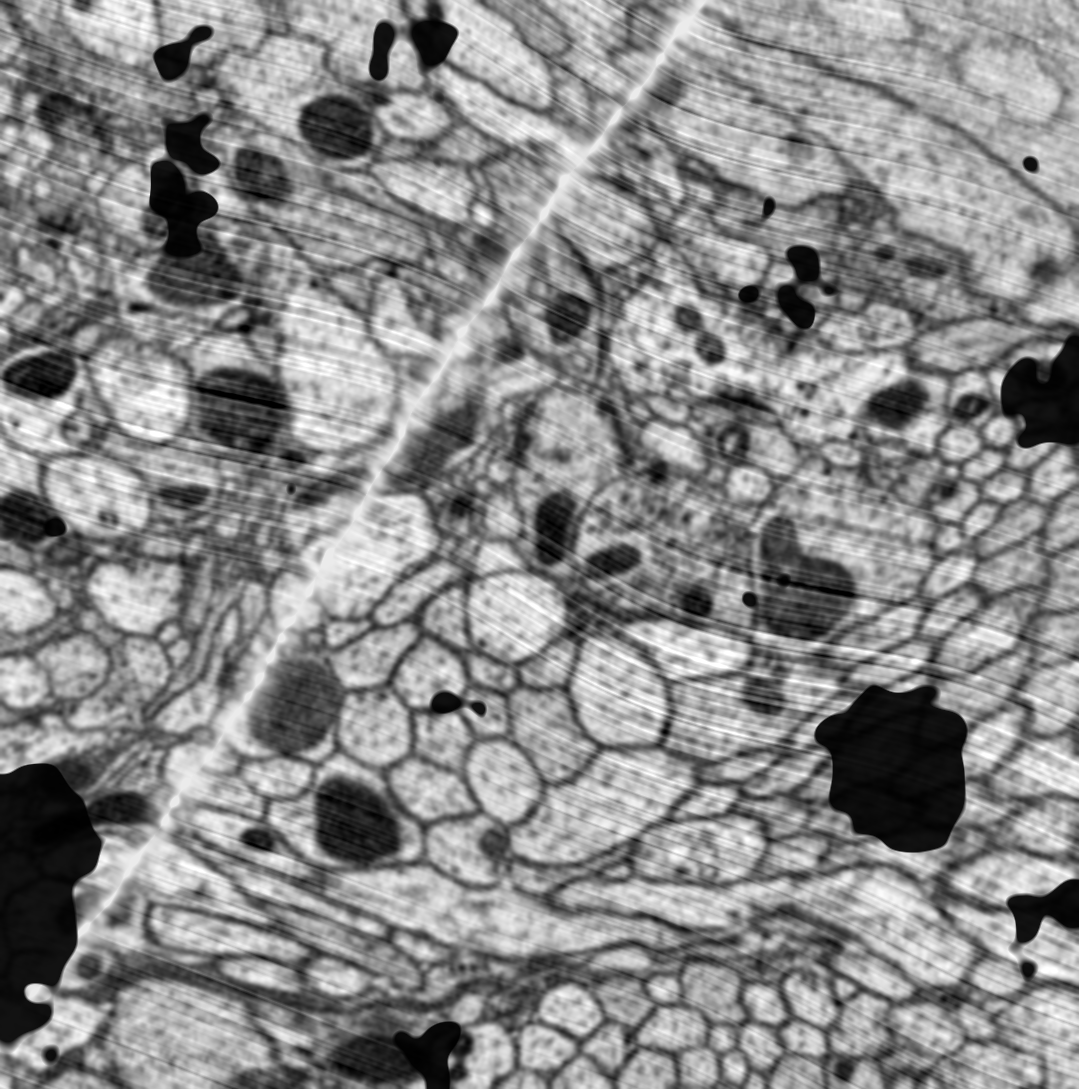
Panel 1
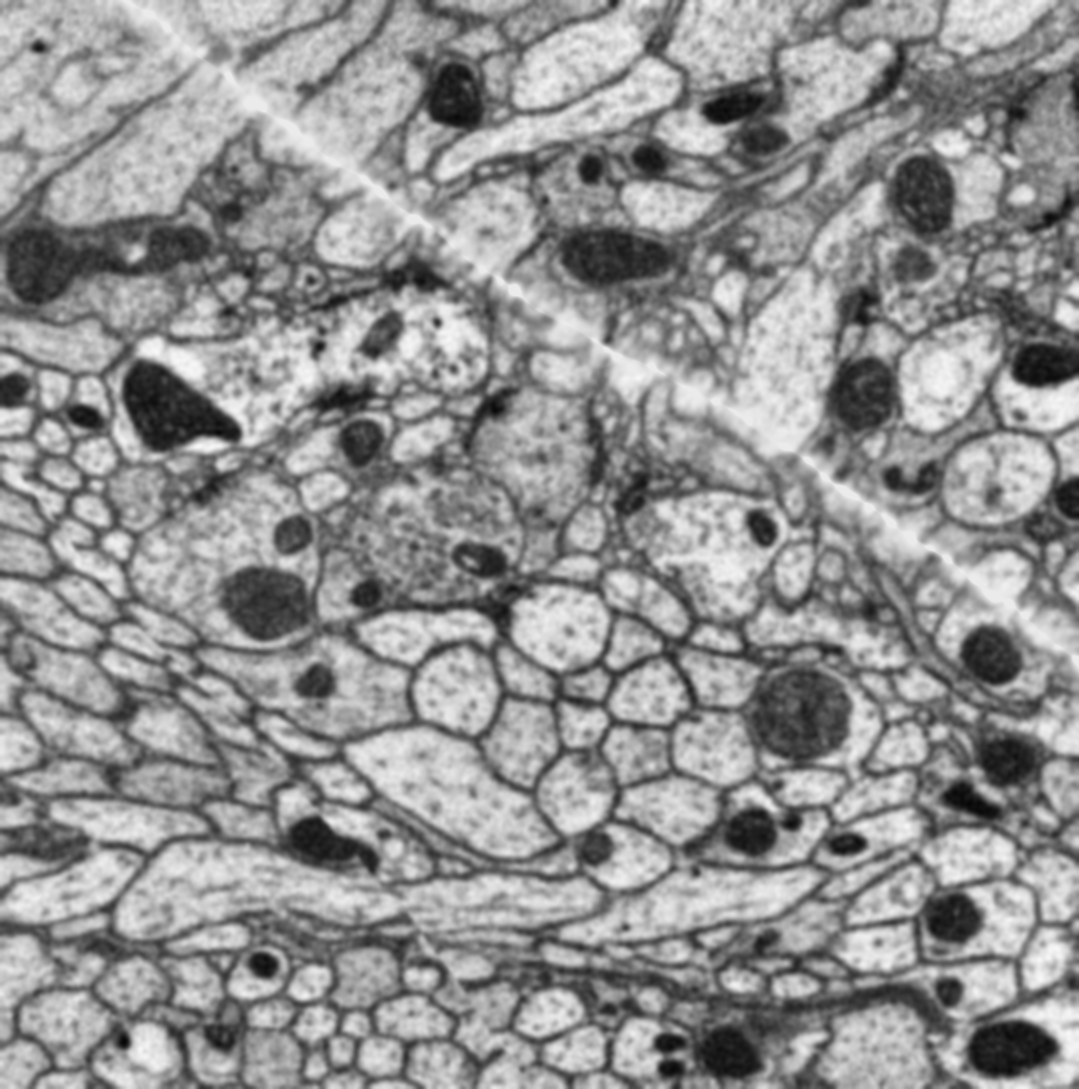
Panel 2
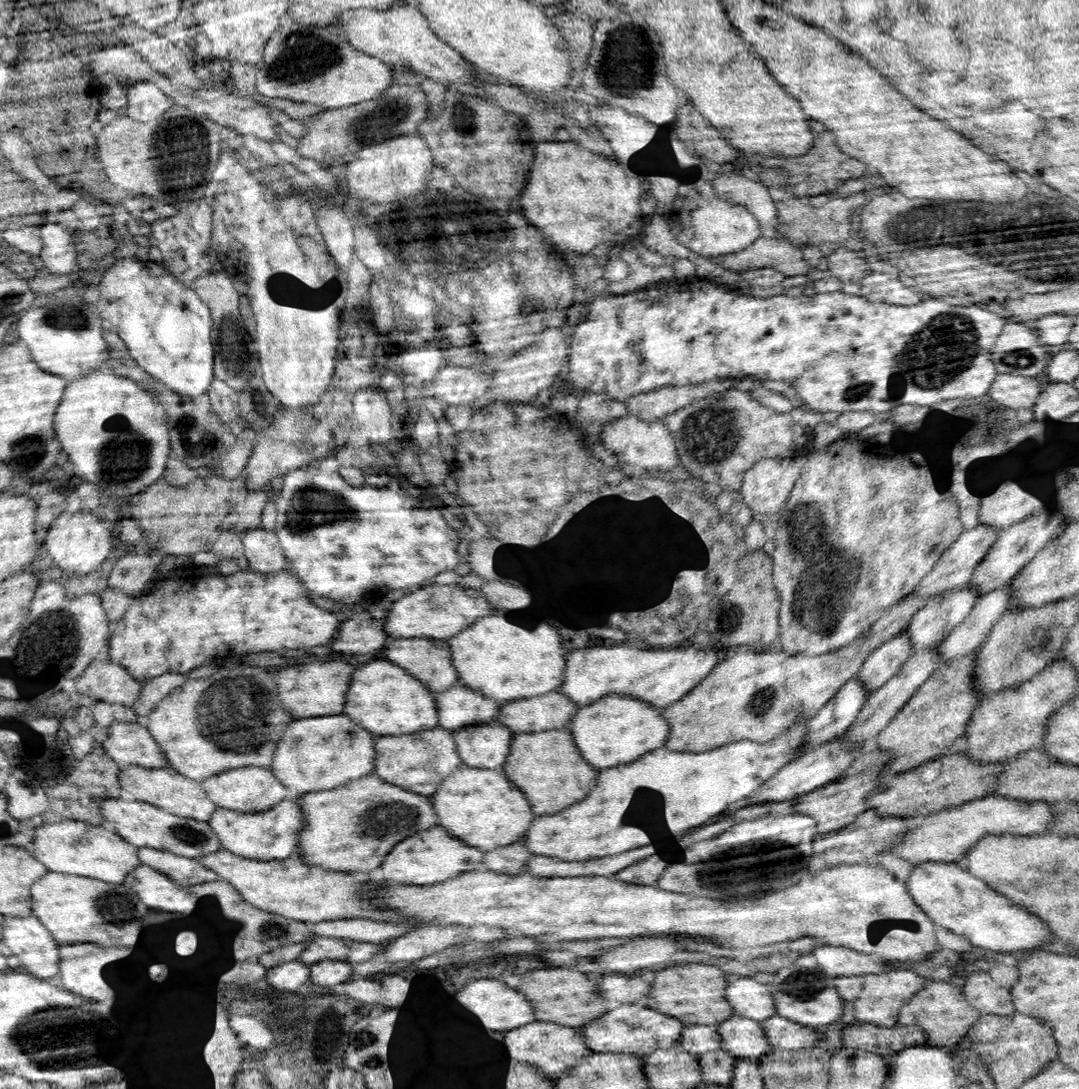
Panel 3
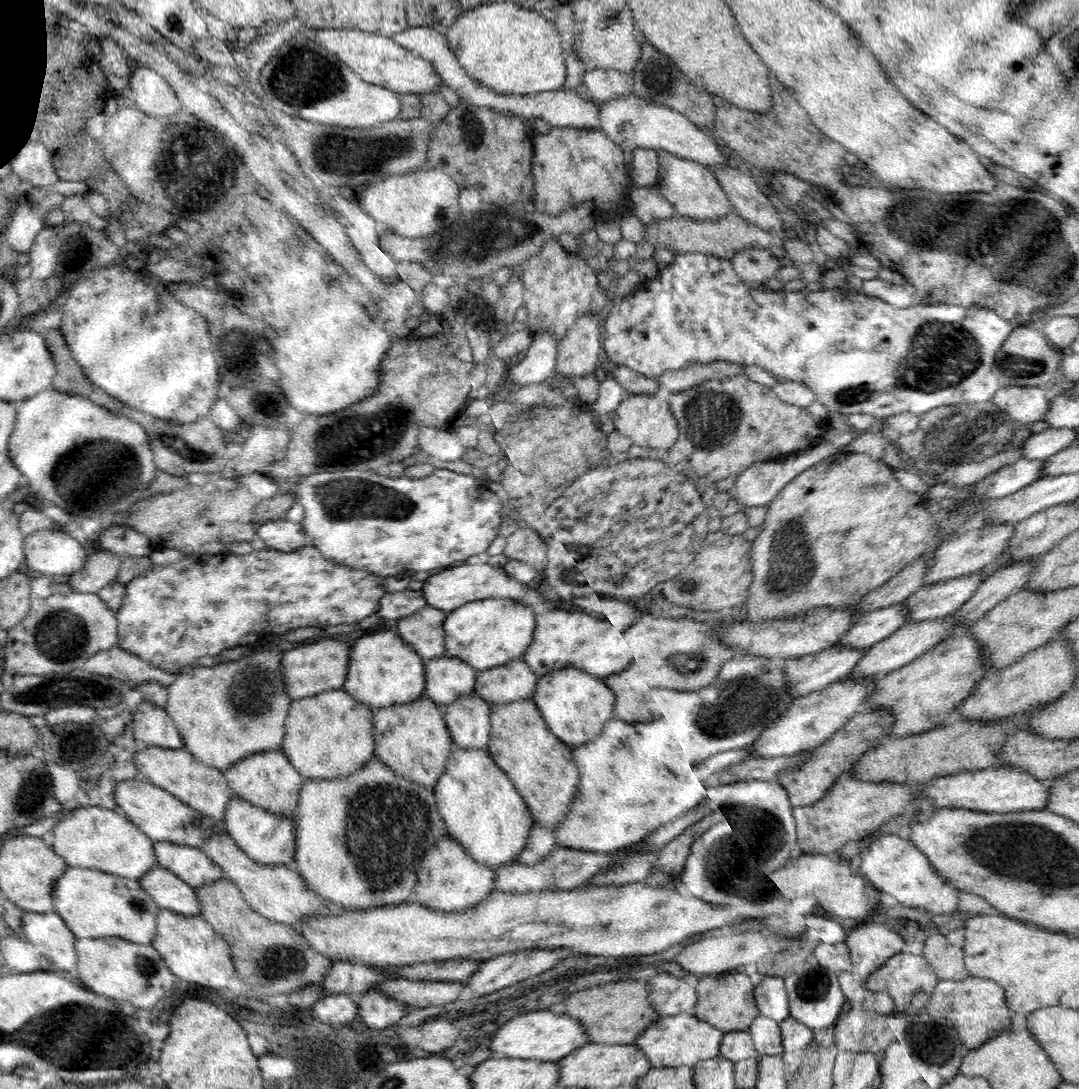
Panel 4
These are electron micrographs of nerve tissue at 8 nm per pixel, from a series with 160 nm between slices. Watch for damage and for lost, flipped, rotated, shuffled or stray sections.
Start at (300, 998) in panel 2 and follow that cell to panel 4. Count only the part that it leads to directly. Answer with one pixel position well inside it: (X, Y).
(771, 996)

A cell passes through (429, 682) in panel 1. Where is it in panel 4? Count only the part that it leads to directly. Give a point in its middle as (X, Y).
(383, 670)

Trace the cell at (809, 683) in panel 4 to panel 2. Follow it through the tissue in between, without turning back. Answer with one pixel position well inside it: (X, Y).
(284, 734)

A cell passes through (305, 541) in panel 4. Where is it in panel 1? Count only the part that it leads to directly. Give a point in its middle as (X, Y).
(290, 604)

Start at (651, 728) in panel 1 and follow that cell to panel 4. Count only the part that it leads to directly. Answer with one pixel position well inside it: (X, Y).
(572, 705)

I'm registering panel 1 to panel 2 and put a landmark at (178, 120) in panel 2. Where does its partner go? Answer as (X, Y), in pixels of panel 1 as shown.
(918, 136)

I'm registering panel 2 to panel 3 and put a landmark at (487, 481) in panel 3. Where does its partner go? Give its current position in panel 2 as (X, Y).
(570, 460)

